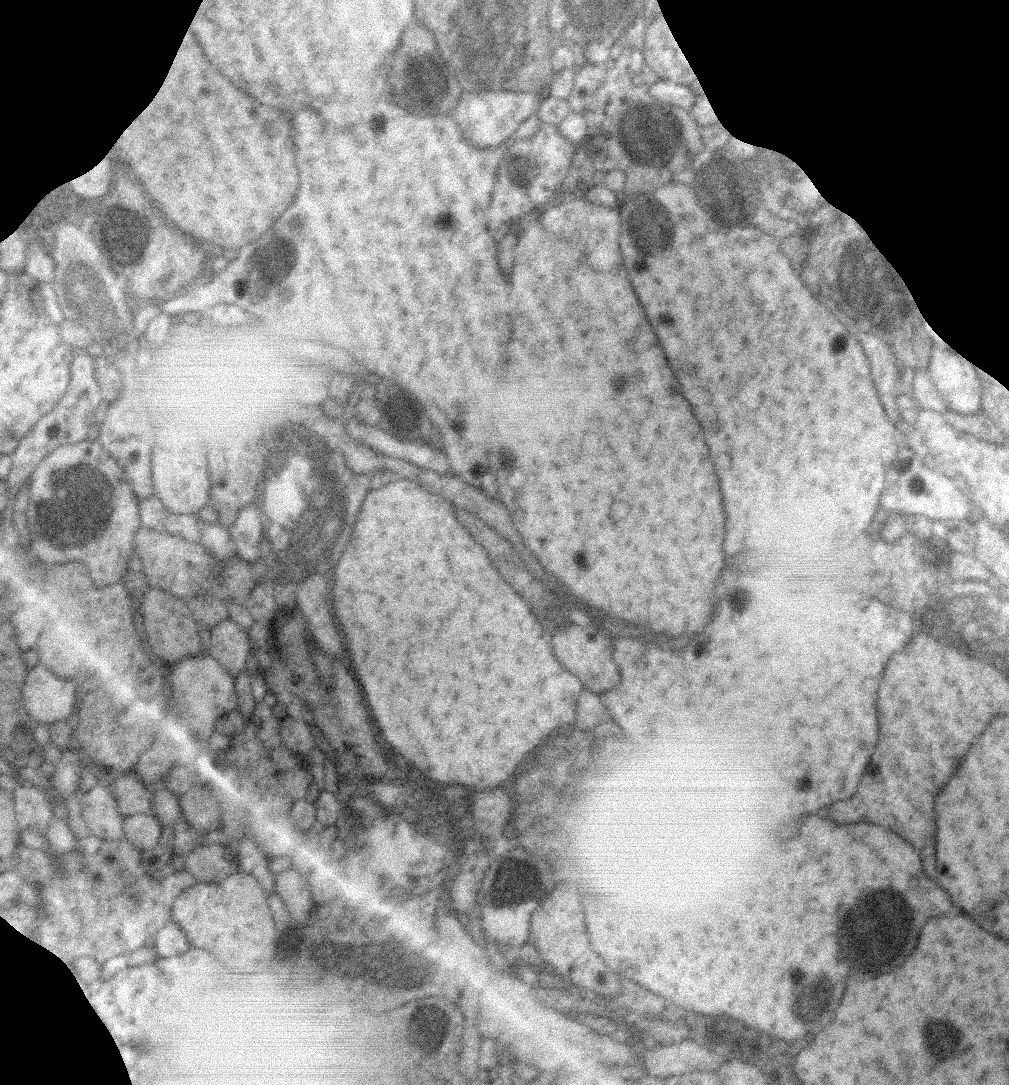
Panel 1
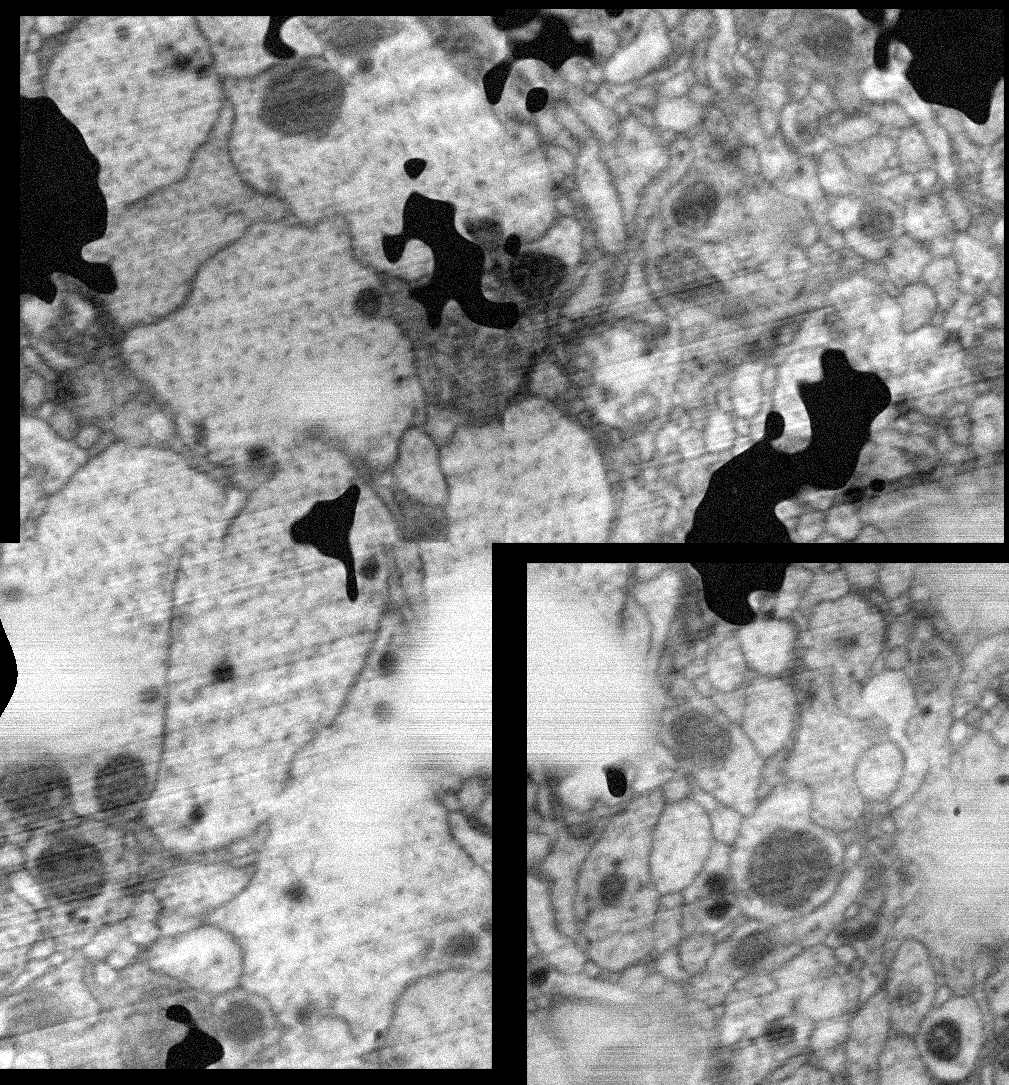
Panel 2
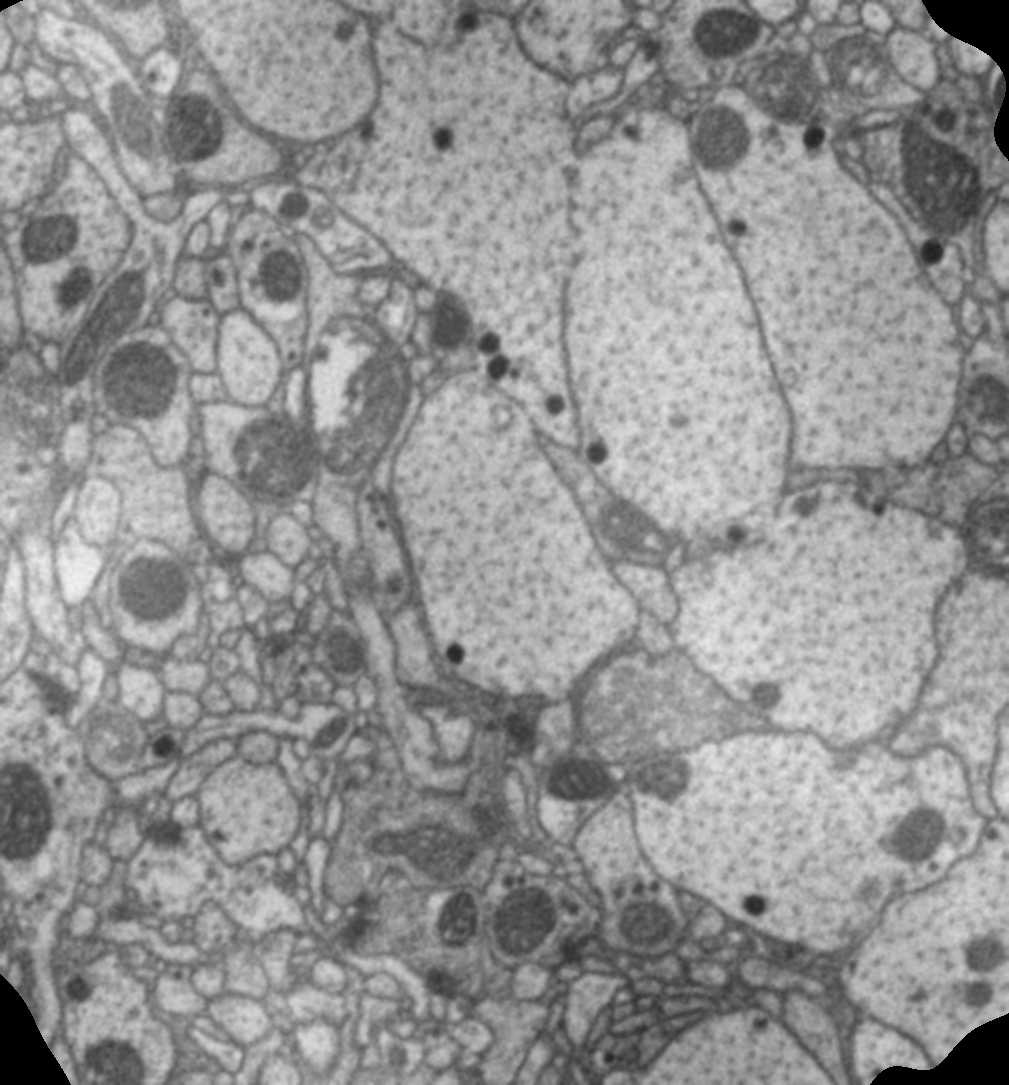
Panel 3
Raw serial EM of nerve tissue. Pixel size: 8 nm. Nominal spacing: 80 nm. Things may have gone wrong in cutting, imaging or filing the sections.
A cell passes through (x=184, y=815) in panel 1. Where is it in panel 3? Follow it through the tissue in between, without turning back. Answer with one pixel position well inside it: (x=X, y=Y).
(x=243, y=694)

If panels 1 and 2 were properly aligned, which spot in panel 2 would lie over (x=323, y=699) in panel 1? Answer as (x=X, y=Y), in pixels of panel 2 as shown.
(x=670, y=578)

